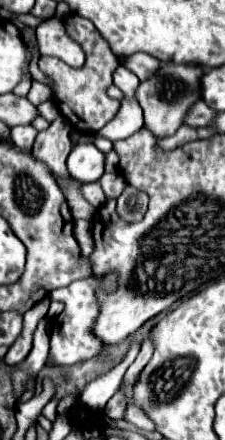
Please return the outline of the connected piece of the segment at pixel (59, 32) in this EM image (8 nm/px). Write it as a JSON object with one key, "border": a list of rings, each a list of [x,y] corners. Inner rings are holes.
{"border":[[[48,19],[36,27],[36,39],[40,55],[52,55],[62,59],[71,67],[80,67],[84,63],[84,51],[78,47],[76,41],[68,37],[64,31],[62,19]]]}

